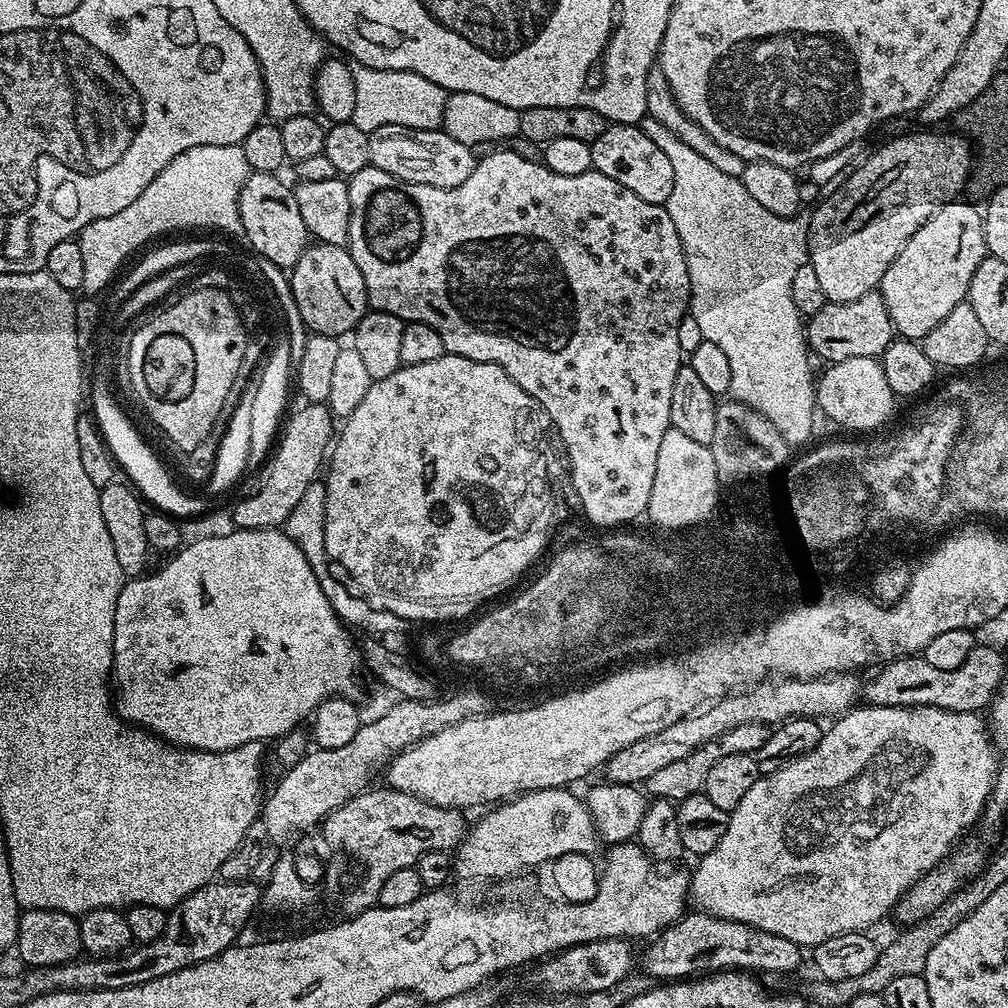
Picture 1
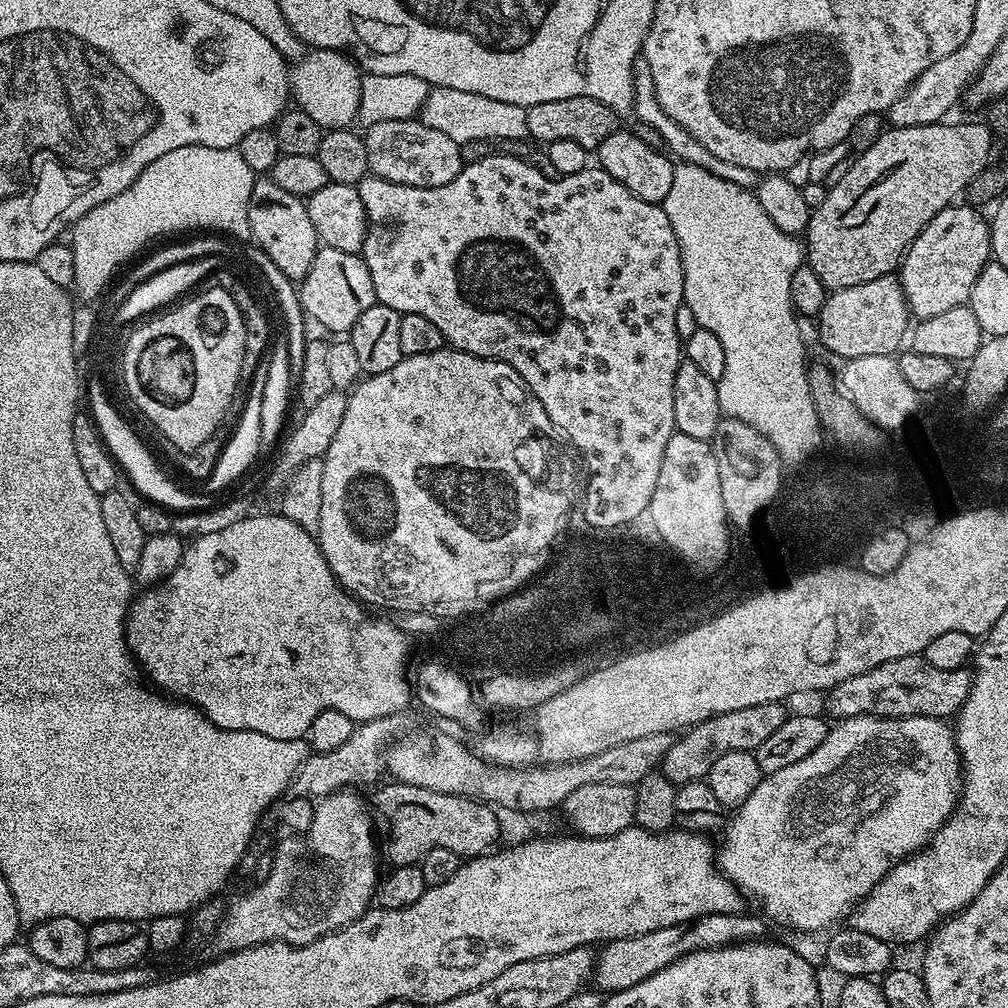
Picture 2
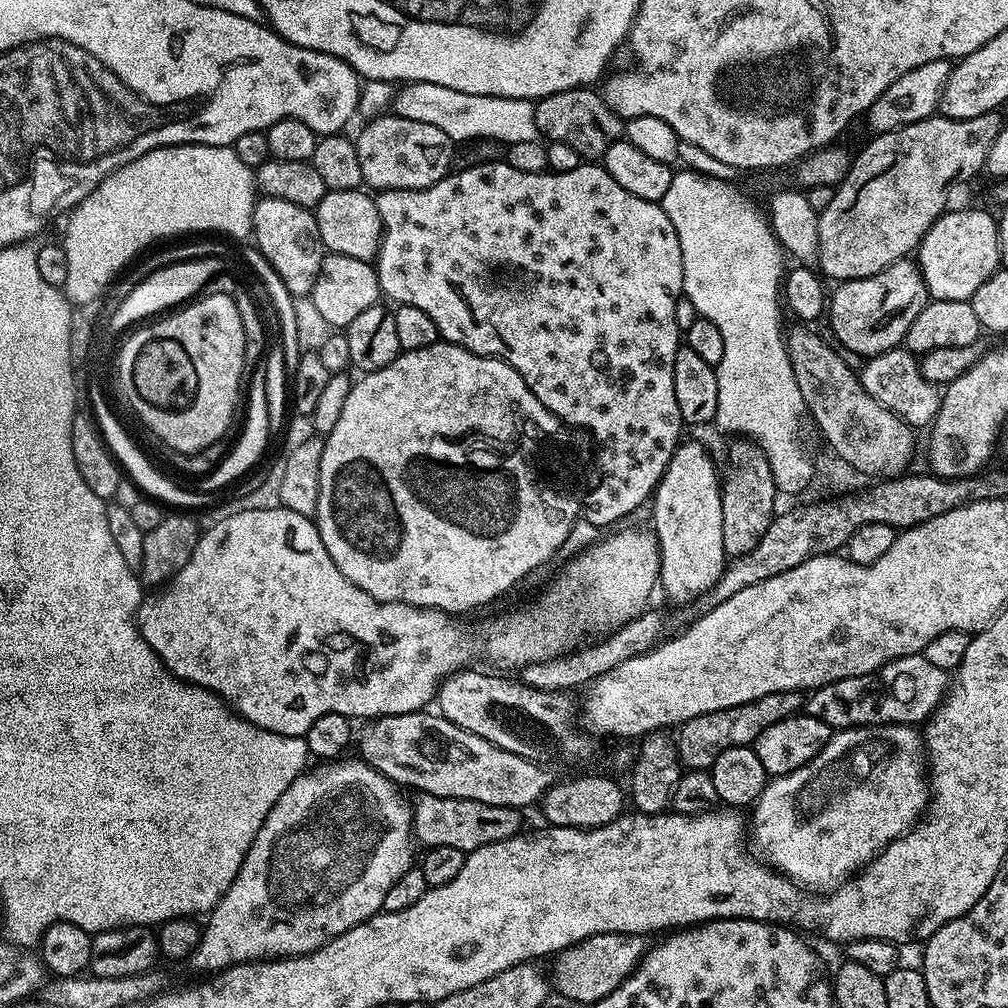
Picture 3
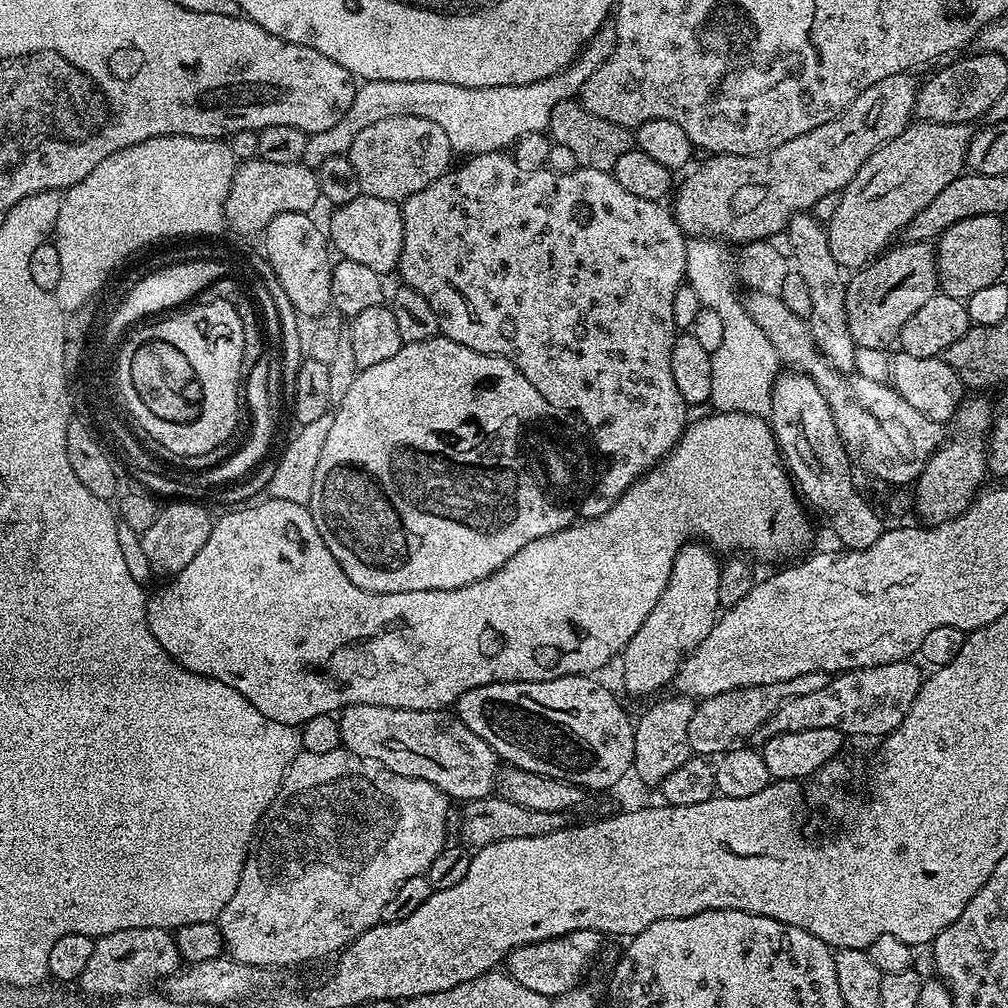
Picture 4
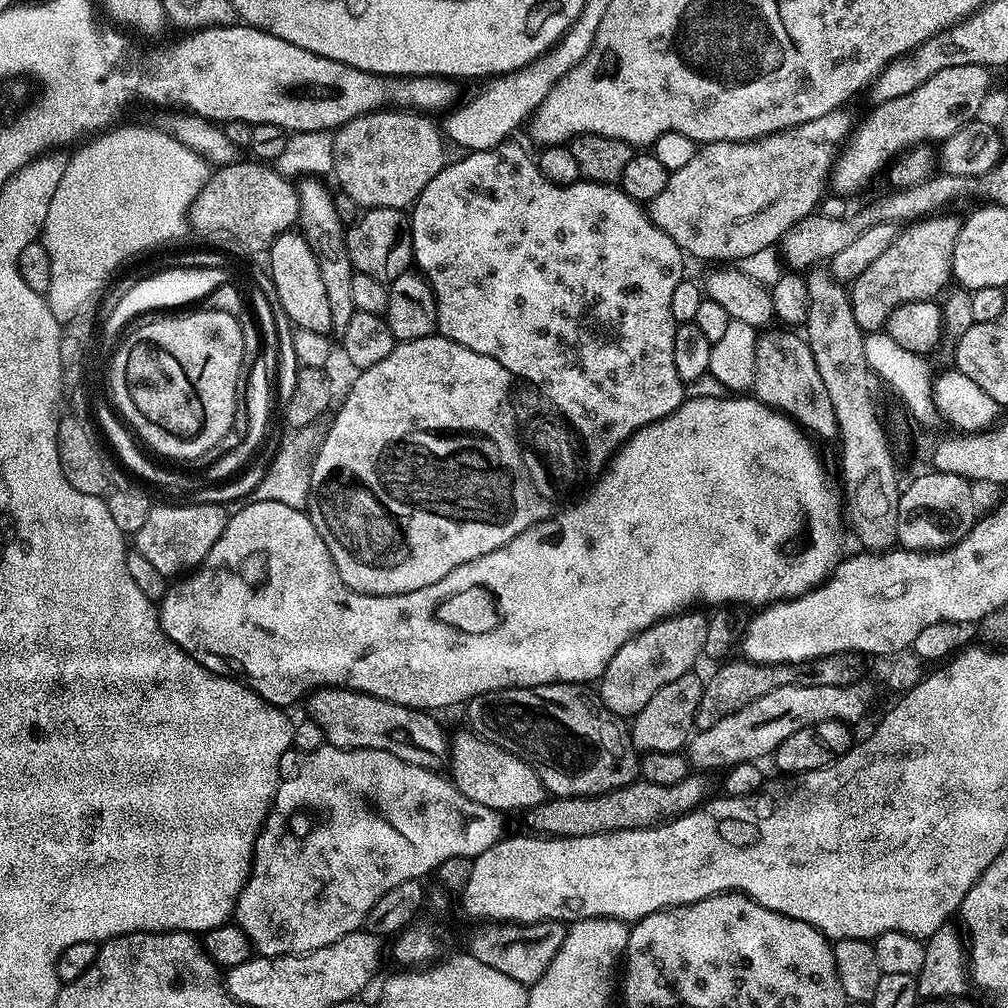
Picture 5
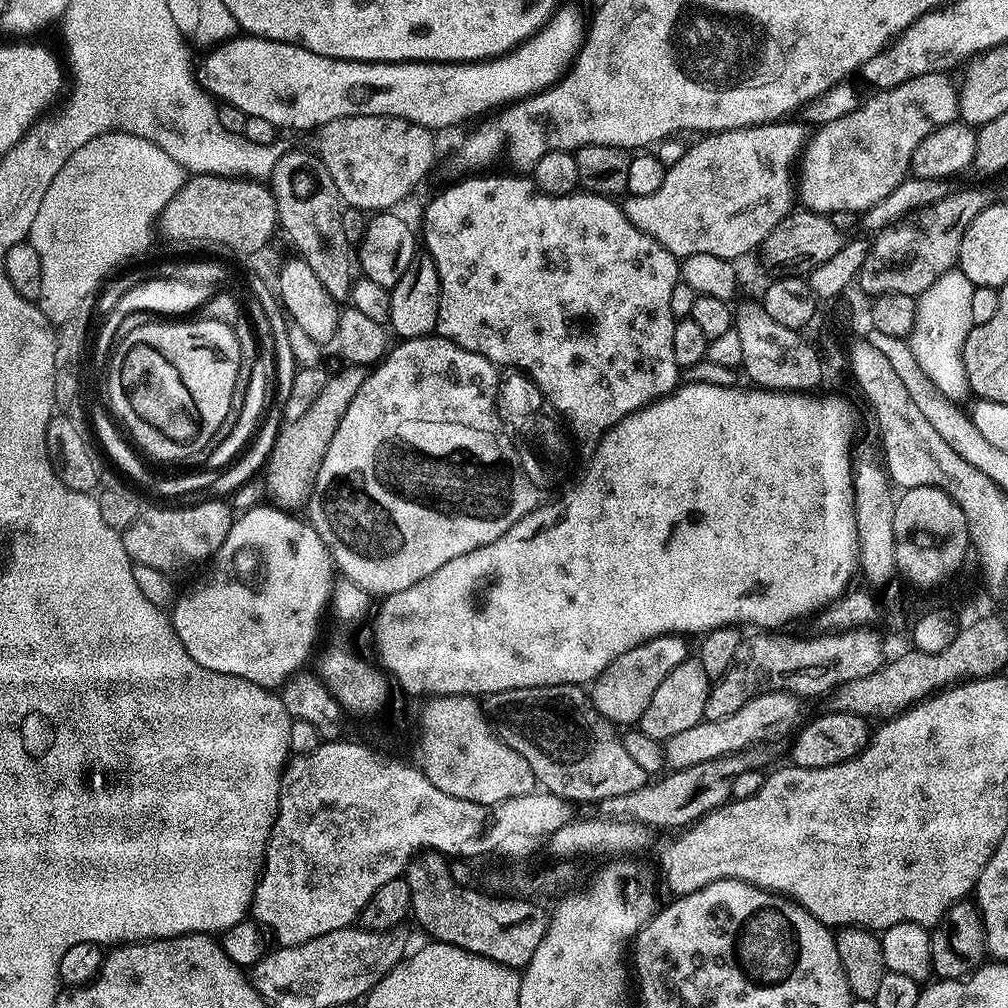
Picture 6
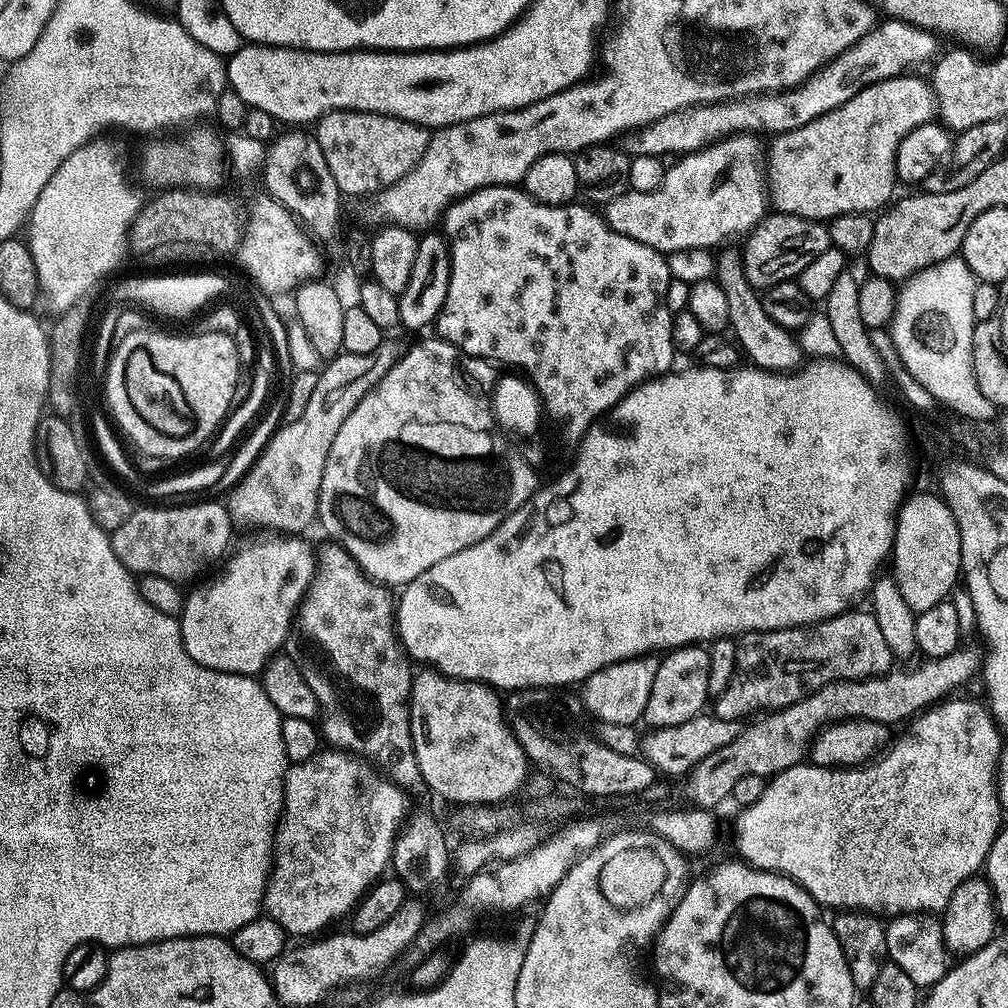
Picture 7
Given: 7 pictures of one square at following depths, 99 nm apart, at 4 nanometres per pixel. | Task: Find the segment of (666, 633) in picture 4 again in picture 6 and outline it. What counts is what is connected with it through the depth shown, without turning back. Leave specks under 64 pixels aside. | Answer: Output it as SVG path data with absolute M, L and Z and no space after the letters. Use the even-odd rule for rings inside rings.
M668 633L664 636L655 636L619 655L602 675L593 681L594 688L591 687L590 695L595 708L616 726L622 724L630 726L637 723L650 704L654 691L658 690L662 679L689 657L690 652L685 640L687 639L683 635Z

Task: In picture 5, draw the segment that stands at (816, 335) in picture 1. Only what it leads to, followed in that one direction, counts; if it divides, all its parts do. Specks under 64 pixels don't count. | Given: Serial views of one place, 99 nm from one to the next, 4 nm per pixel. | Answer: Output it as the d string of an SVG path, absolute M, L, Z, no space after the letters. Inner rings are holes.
M938 214L933 218L919 219L917 222L911 223L908 227L905 227L899 235L896 236L894 242L890 244L890 247L884 251L874 262L870 262L870 266L866 266L866 270L862 270L862 274L858 274L856 280L851 281L850 295L852 297L852 309L854 310L854 322L858 322L858 326L865 334L869 332L881 331L887 325L888 319L894 310L898 310L898 306L902 306L906 302L918 302L919 300L930 300L939 297L939 292L943 290L947 284L950 284L952 280L952 263L954 262L954 242L958 238L958 230L960 229L961 221L955 220L952 216L942 216L946 214Z

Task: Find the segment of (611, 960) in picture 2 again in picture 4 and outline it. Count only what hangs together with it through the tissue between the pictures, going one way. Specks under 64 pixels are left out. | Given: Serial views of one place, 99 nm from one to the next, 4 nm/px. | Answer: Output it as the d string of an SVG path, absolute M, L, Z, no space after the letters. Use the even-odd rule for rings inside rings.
M587 928L546 938L542 942L523 944L508 953L506 971L522 986L526 986L526 990L534 990L534 994L555 998L577 987L579 980L576 979L579 978L580 971L587 966L588 959L599 950L600 940L602 941L601 933Z

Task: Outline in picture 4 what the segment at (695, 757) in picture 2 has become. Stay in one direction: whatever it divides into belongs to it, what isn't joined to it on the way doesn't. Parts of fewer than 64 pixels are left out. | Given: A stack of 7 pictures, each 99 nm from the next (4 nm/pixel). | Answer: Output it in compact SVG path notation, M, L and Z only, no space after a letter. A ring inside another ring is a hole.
M827 672L798 674L798 678L786 678L786 682L755 684L738 690L726 690L722 694L703 697L696 704L694 718L690 718L688 741L693 753L705 758L716 758L739 745L747 736L759 733L760 727L782 706L791 700L802 698L802 694L814 694L826 686L830 676Z

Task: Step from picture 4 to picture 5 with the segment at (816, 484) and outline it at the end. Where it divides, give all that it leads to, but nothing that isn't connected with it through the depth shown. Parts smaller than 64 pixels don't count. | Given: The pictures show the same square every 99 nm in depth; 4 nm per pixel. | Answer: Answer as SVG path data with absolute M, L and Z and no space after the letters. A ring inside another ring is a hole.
M768 330L756 341L756 370L751 389L755 399L761 400L766 406L783 412L784 415L796 421L805 433L813 432L824 440L837 439L839 428L838 418L834 416L834 406L830 403L830 394L826 394L826 386L822 382L822 374L818 374L818 366L814 366L814 354L810 354L810 346L803 335L790 336L784 332Z

